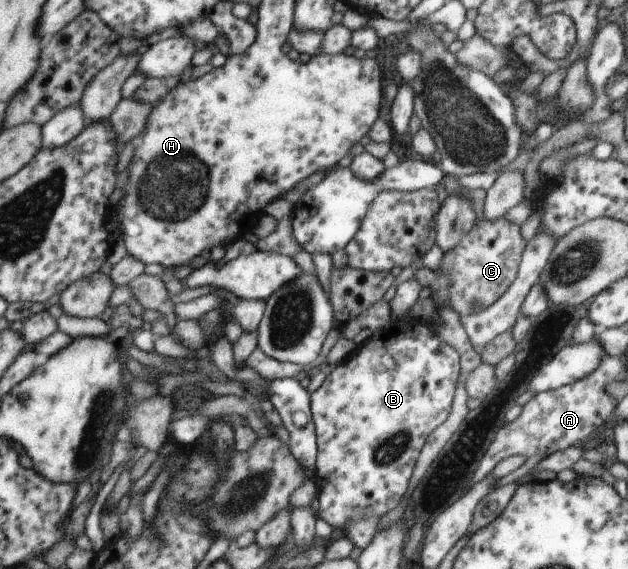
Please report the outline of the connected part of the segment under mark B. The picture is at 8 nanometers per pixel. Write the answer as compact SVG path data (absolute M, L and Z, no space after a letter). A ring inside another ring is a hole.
M392 320L384 330L373 333L371 338L360 348L357 348L340 364L336 365L332 372L326 376L322 385L312 394L309 394L310 412L314 421L318 451L315 464L315 482L318 488L319 505L316 514L330 526L333 526L333 530L344 529L347 523L354 520L362 520L362 518L368 518L368 516L381 517L386 512L394 510L400 504L400 500L402 500L402 496L404 496L404 492L410 484L412 468L416 464L416 458L418 458L422 446L426 444L426 438L448 418L450 408L452 408L456 382L458 382L458 376L460 376L460 354L452 346L448 346L446 342L442 342L438 338L440 332L440 330L432 332L430 324L423 320L414 322Z

